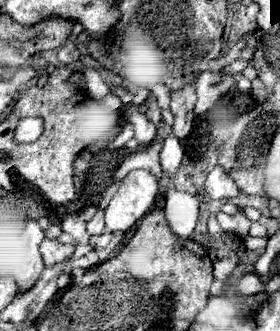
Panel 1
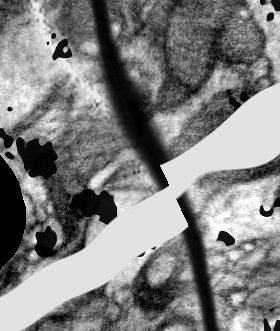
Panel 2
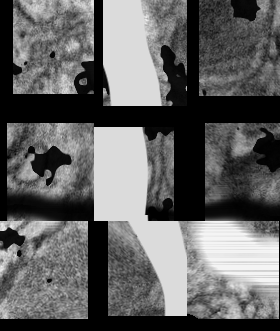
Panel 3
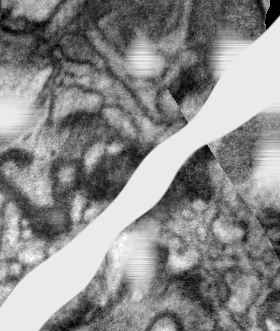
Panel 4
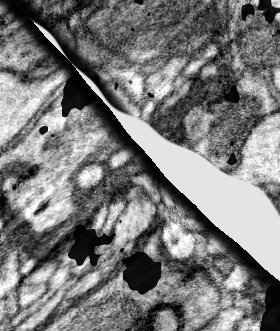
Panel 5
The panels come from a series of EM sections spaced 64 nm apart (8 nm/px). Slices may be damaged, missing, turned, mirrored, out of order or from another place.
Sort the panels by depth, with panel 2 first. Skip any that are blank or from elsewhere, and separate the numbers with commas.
2, 4, 5, 1, 3

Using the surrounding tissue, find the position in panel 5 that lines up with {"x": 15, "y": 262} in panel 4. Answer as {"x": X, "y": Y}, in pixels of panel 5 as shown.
{"x": 9, "y": 300}

